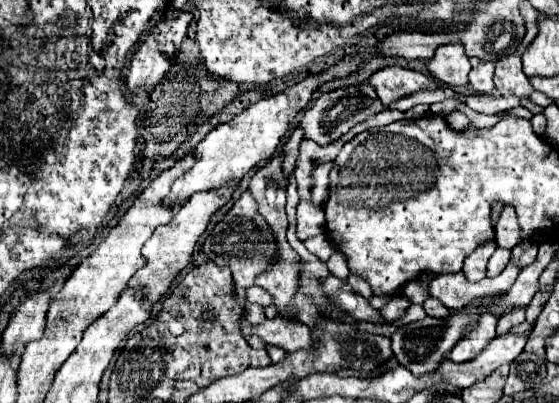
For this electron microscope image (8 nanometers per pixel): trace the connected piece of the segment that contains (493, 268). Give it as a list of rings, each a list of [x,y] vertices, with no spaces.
[[[497,248],[497,250],[493,252],[493,256],[491,256],[491,260],[489,260],[489,266],[487,266],[487,276],[495,278],[497,274],[501,274],[501,272],[503,272],[503,268],[507,266],[509,258],[511,258],[511,250]]]

